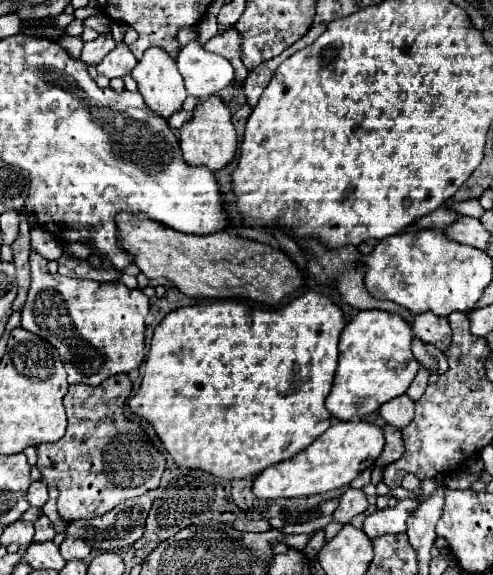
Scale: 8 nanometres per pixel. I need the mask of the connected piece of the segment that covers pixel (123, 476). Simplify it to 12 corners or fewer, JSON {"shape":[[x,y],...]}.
{"shape":[[127,374],[69,386],[37,446],[61,520],[159,486],[167,458],[125,416]]}

